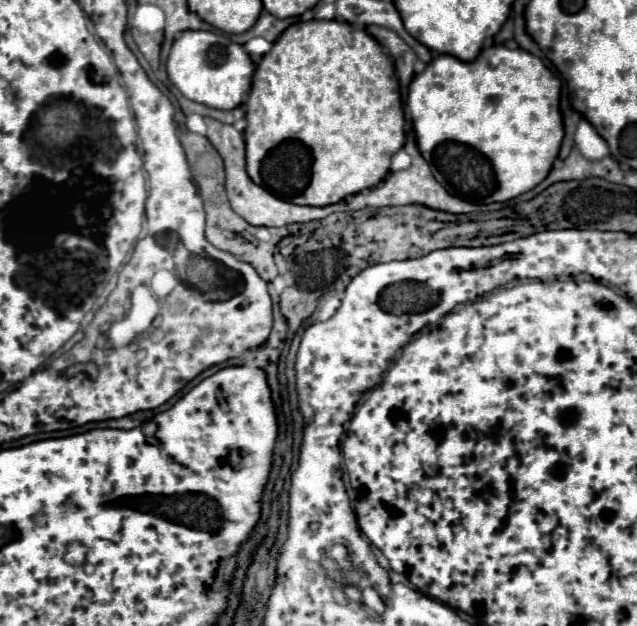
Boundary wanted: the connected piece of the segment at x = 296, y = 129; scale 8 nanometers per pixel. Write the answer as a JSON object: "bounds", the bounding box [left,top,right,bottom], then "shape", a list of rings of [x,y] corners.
{"bounds":[244,19,404,207],"shape":[[[336,19],[290,25],[260,61],[244,105],[248,121],[244,131],[246,171],[250,179],[274,197],[296,205],[326,207],[378,185],[390,171],[392,155],[404,145],[404,111],[390,57],[372,35]]]}

